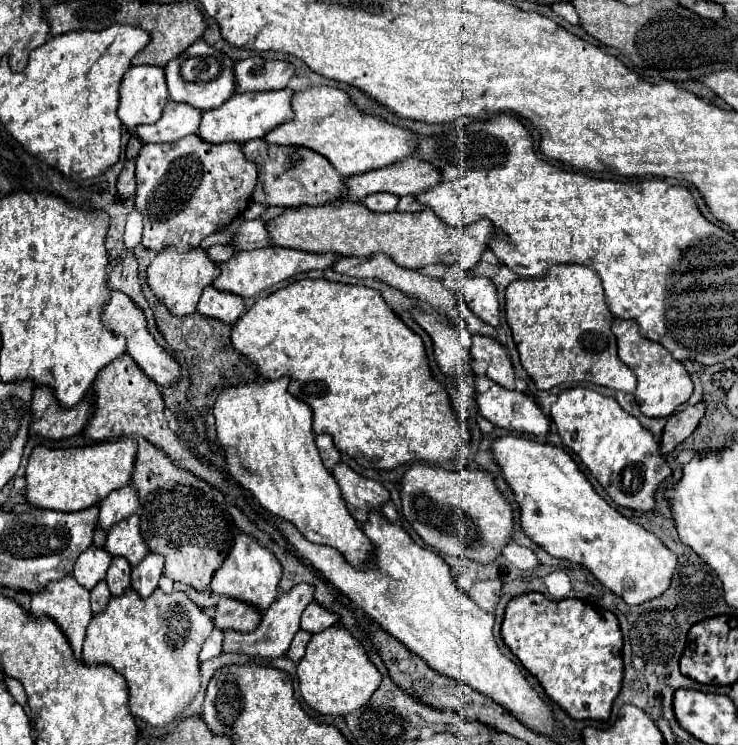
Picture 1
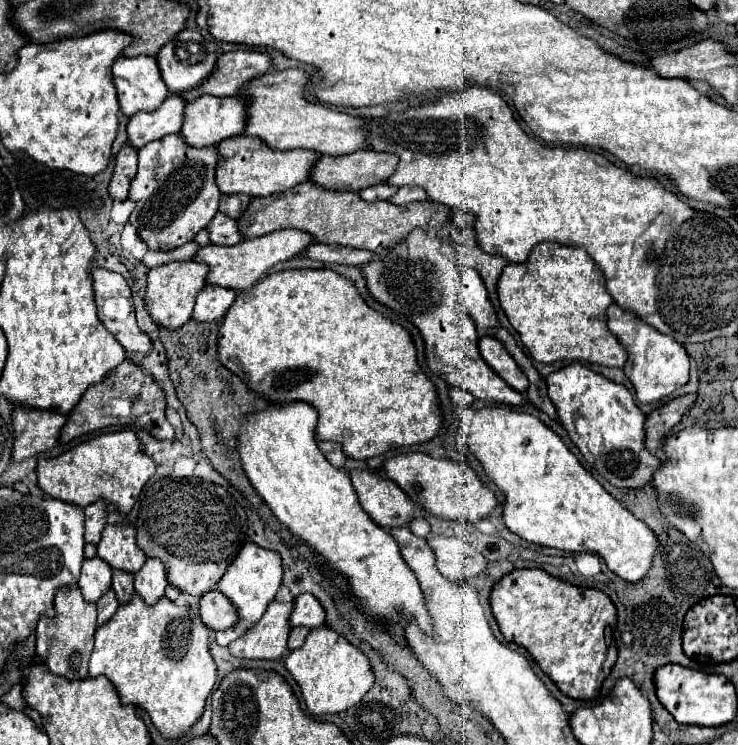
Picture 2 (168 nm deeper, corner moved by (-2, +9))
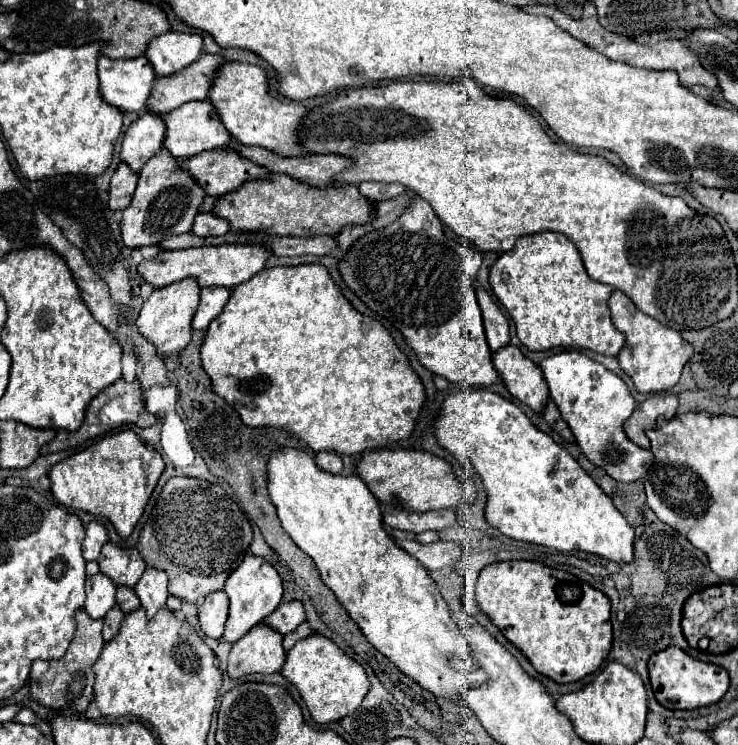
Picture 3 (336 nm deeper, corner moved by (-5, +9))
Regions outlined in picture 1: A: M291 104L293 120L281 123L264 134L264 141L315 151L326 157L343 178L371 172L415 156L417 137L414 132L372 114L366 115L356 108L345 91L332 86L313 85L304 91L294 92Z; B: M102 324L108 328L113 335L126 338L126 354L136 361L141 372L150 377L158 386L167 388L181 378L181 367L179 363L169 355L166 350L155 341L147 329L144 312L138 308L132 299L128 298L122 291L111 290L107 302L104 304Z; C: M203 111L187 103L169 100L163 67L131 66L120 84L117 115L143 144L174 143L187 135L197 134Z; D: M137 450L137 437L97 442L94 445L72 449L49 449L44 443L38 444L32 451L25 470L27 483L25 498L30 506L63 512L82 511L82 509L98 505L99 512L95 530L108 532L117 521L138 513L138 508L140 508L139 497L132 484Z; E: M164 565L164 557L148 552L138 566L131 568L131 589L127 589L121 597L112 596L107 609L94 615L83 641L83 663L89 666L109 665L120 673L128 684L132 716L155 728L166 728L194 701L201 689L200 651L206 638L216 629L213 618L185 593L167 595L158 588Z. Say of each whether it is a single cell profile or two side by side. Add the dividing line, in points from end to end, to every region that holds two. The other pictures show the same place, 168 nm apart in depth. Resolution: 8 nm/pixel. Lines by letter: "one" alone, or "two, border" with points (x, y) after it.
A: one
B: one
C: two, border (169, 100), (163, 107), (161, 115), (154, 122), (138, 124), (132, 129)
D: two, border (131, 483), (112, 490), (97, 504)
E: two, border (157, 588), (145, 598), (131, 589)

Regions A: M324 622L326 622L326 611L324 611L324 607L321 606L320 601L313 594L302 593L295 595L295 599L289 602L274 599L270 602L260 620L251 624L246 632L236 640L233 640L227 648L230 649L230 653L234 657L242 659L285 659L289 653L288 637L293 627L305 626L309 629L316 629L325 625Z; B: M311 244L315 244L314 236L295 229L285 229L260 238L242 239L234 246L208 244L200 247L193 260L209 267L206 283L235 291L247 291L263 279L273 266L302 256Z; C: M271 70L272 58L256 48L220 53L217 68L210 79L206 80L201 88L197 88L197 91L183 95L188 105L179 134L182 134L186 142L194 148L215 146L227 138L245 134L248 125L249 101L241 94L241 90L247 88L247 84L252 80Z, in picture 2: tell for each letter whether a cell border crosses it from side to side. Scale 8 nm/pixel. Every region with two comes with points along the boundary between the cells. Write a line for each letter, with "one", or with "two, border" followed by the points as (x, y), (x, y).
A: two, border (293, 601), (293, 608), (288, 620), (293, 626)
B: one
C: two, border (240, 93), (226, 96), (201, 93), (188, 101)

